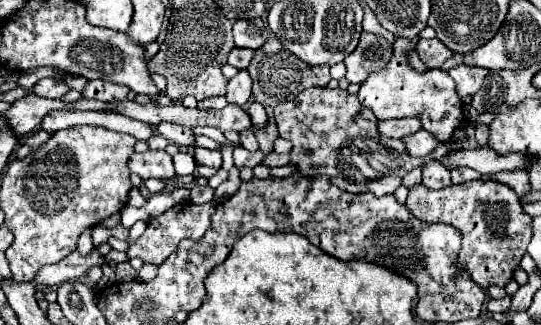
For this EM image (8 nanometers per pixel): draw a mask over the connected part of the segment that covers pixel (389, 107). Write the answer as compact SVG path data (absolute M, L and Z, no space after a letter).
M395 38L393 44L393 58L387 64L385 70L371 74L359 90L359 102L367 106L379 120L389 120L389 118L407 118L415 116L421 120L423 128L437 136L441 142L447 142L455 128L459 128L465 122L463 116L463 102L457 98L455 92L455 80L449 76L445 70L425 70L417 72L409 64L409 52L415 50L417 40L407 40L407 38Z

